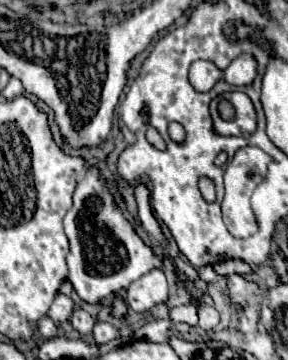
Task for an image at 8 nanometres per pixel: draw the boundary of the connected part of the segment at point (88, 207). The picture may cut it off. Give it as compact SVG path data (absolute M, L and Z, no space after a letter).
M97 166L87 168L87 174L79 180L73 192L73 208L65 214L63 226L71 246L67 254L67 278L77 294L89 304L97 304L105 296L125 290L135 278L153 268L163 268L163 262L155 256L153 248L137 236L131 222L123 216L123 210L115 204L115 196L109 192Z

